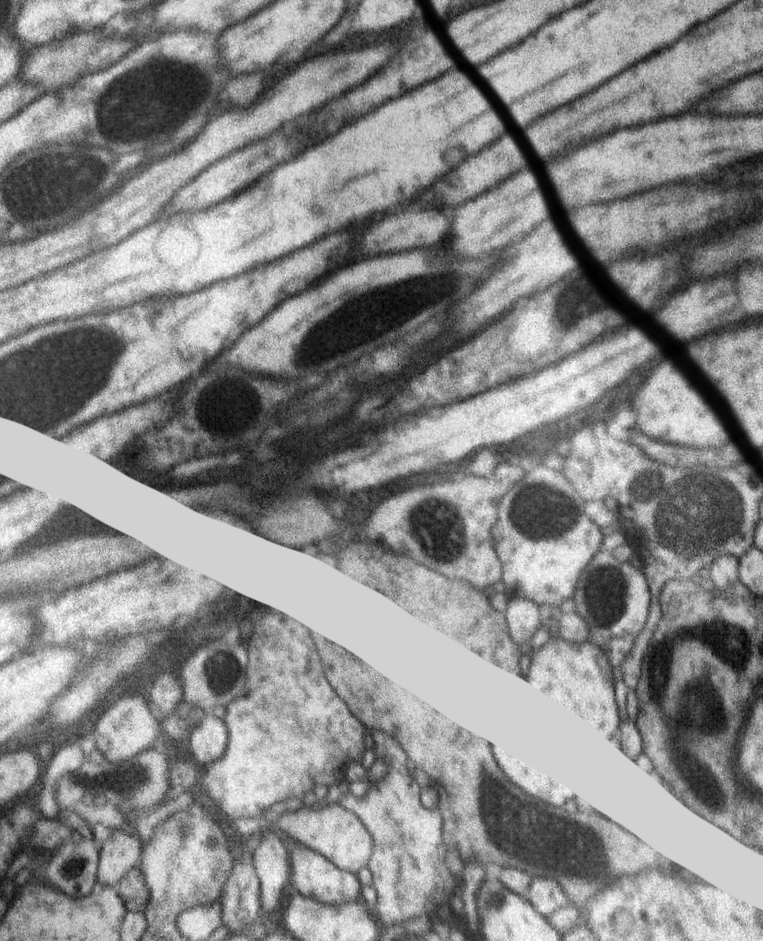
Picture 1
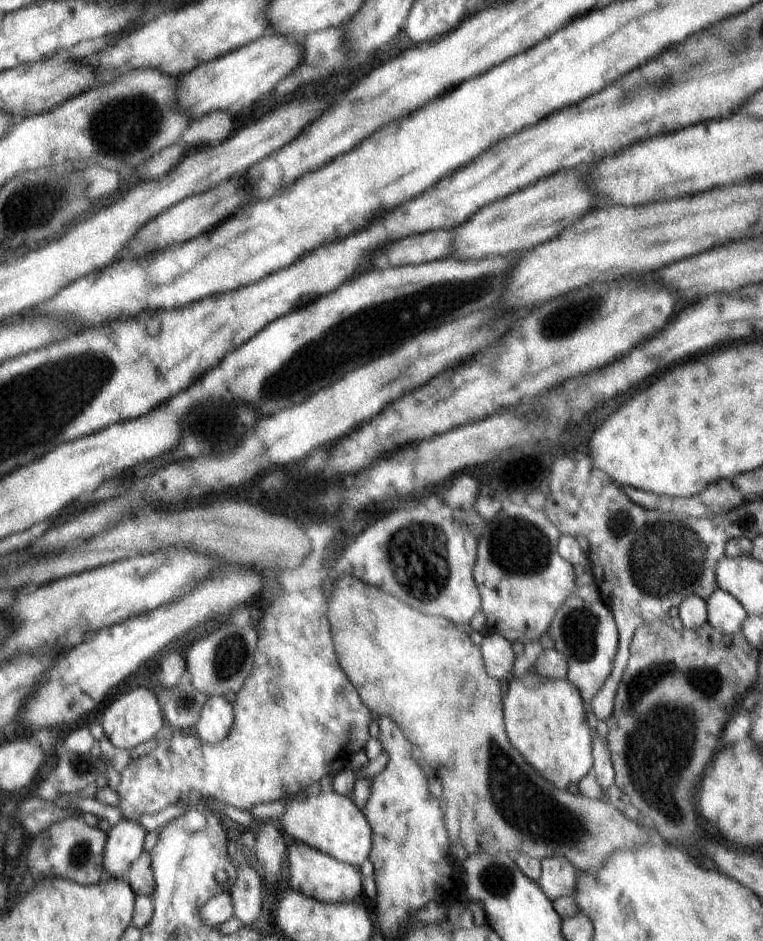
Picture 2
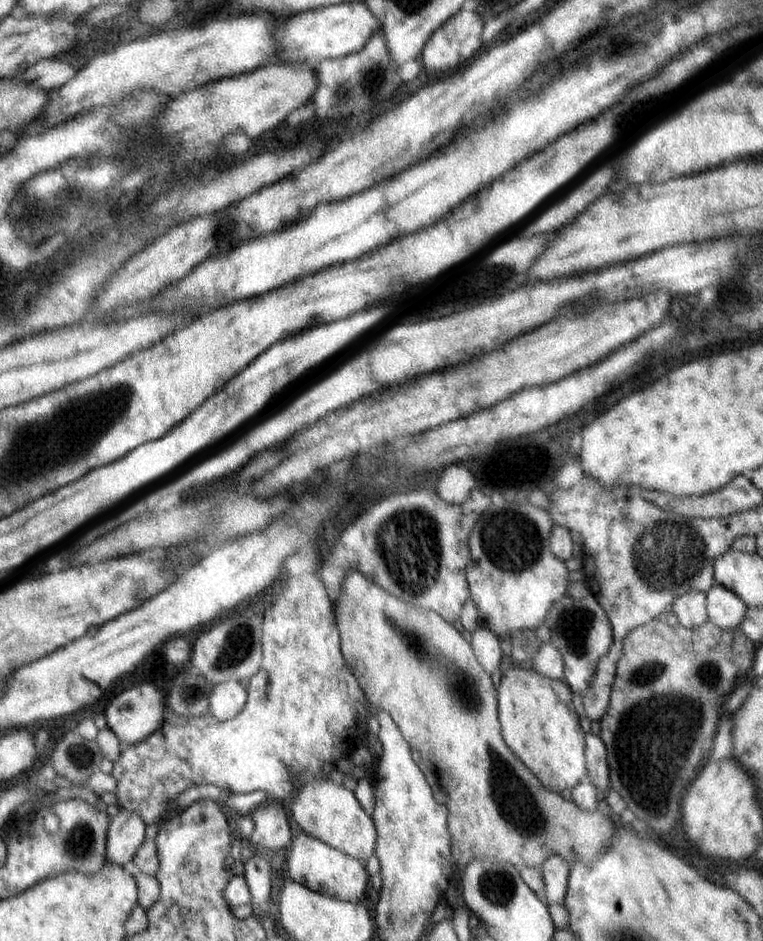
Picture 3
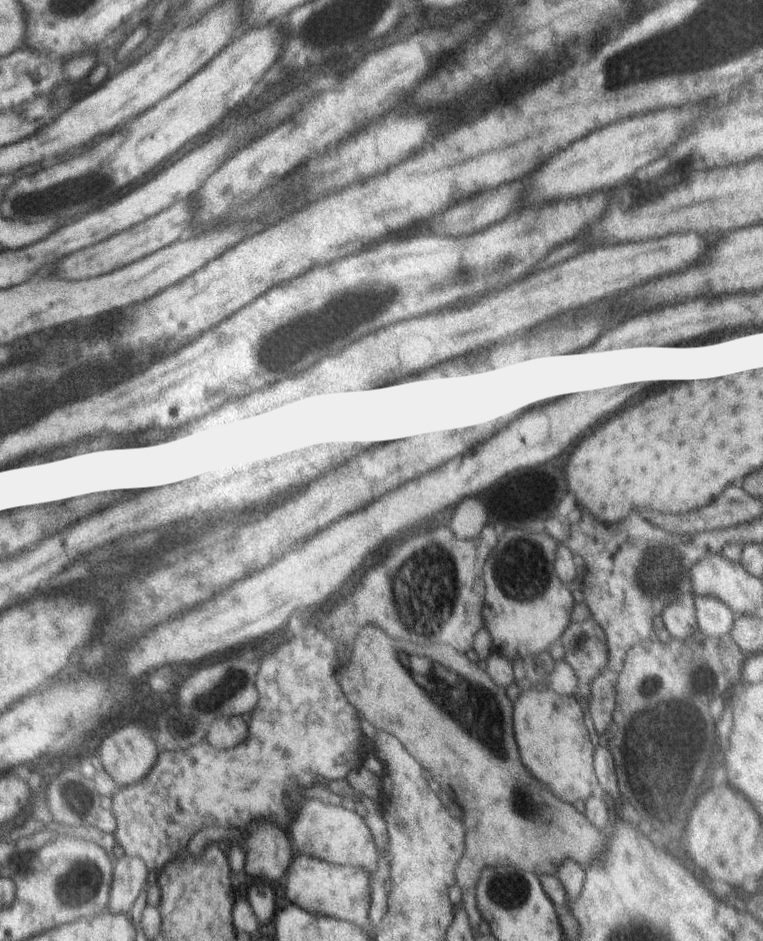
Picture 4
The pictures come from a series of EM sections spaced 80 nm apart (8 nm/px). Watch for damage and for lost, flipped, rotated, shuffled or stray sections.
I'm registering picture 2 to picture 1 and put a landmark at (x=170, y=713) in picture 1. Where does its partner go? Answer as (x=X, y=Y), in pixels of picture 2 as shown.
(x=178, y=697)

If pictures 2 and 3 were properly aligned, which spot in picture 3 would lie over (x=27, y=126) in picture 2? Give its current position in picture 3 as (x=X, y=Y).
(x=23, y=136)

